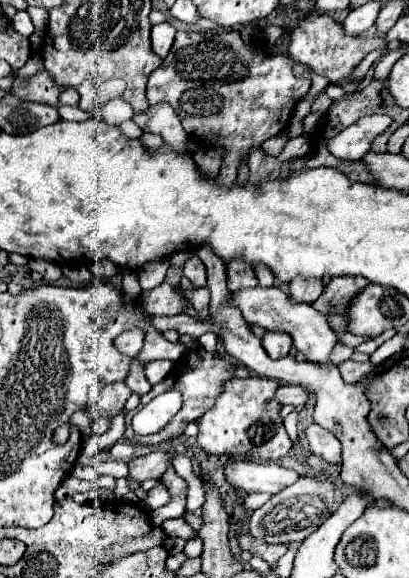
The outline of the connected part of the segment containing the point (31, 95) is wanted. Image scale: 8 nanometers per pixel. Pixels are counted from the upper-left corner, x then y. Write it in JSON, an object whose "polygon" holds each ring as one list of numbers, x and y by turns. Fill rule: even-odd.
{"polygon":[[43,69,35,73,31,79,19,79,17,77,17,97,25,101,37,101,37,103,49,103,53,107,59,105,59,95,65,87,57,85,53,77]]}

